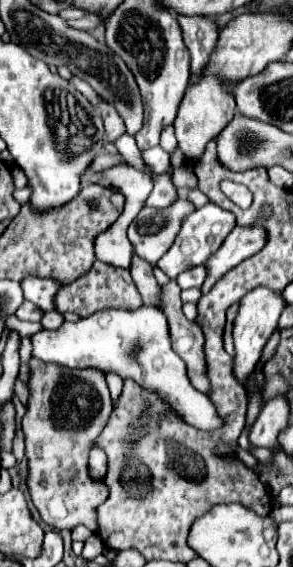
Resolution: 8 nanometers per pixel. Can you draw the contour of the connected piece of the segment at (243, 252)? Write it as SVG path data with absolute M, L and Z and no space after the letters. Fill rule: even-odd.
M260 224L236 226L224 240L220 250L208 258L206 262L208 278L202 286L202 292L208 292L220 276L238 266L242 260L254 256L254 252L260 252L264 246L266 246L266 228L262 228Z

